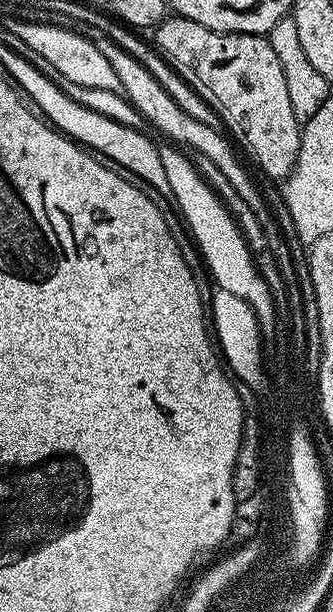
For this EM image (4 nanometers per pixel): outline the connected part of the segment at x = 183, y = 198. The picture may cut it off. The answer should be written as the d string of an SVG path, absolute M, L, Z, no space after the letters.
M174 146L159 147L161 162L165 167L165 174L169 179L170 188L175 194L174 202L181 209L181 213L187 218L187 225L191 228L191 235L195 239L195 245L199 248L199 254L210 274L210 278L217 284L218 289L228 290L236 297L248 303L249 308L256 315L259 330L262 336L271 337L275 334L274 301L269 285L258 269L250 248L243 237L238 224L232 218L231 212L224 207L223 200L216 195L194 162L187 159Z

